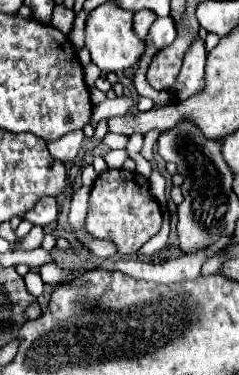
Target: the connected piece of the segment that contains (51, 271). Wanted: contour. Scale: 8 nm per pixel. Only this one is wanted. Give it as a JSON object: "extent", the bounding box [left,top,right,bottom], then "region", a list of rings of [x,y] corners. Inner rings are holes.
{"extent":[40,264,70,286],"region":[[[48,264],[48,266],[42,266],[40,268],[40,276],[42,276],[42,280],[44,280],[44,284],[50,284],[50,286],[56,286],[56,284],[60,284],[60,282],[64,282],[64,280],[68,280],[70,278],[70,272],[68,270],[64,270],[64,268],[60,268],[58,264]]]}

